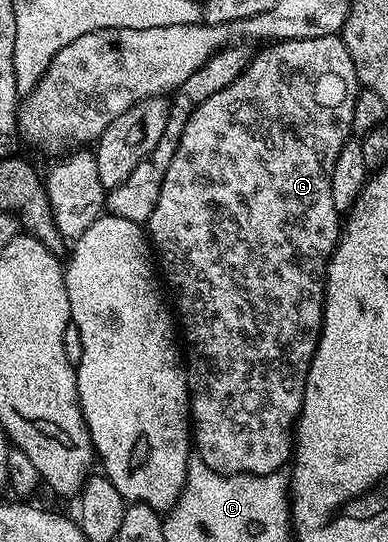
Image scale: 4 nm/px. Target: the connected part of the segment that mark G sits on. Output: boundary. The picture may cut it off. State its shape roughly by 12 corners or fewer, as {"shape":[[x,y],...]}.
{"shape":[[339,35],[191,114],[145,224],[193,447],[268,475],[341,234]]}

